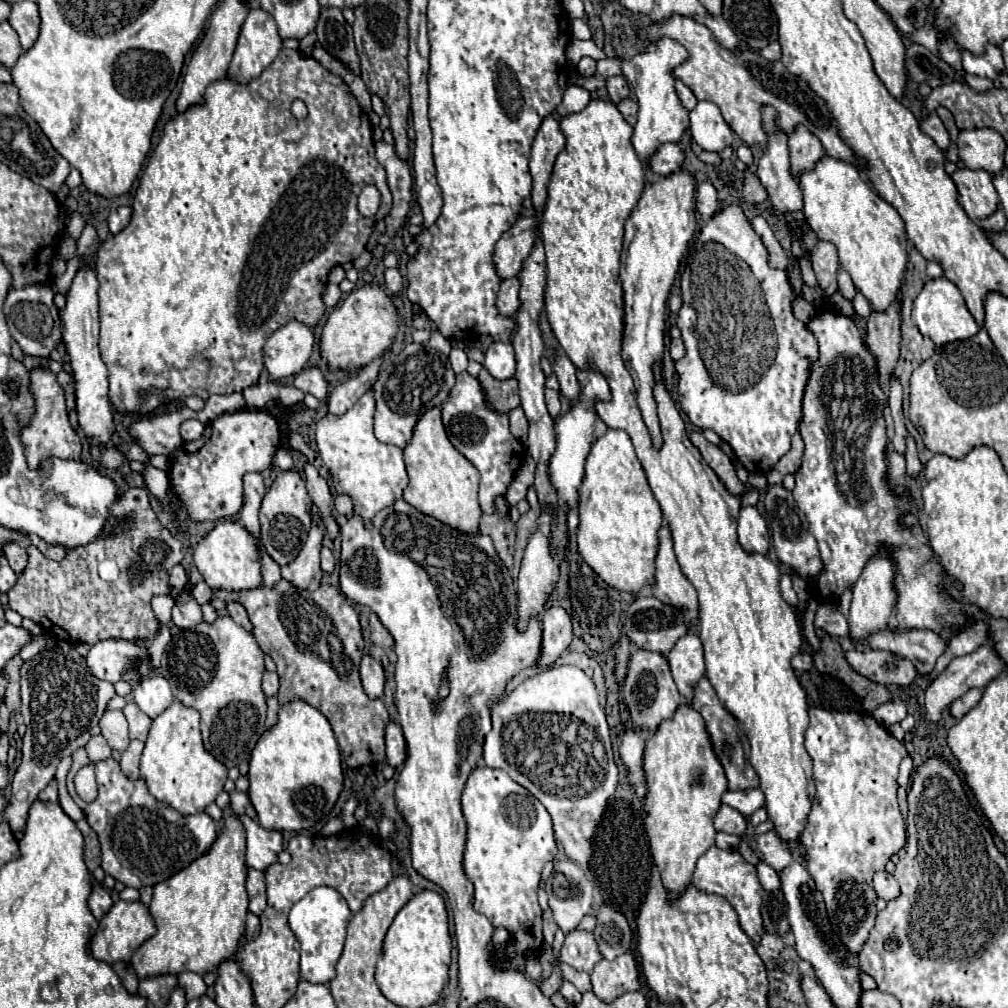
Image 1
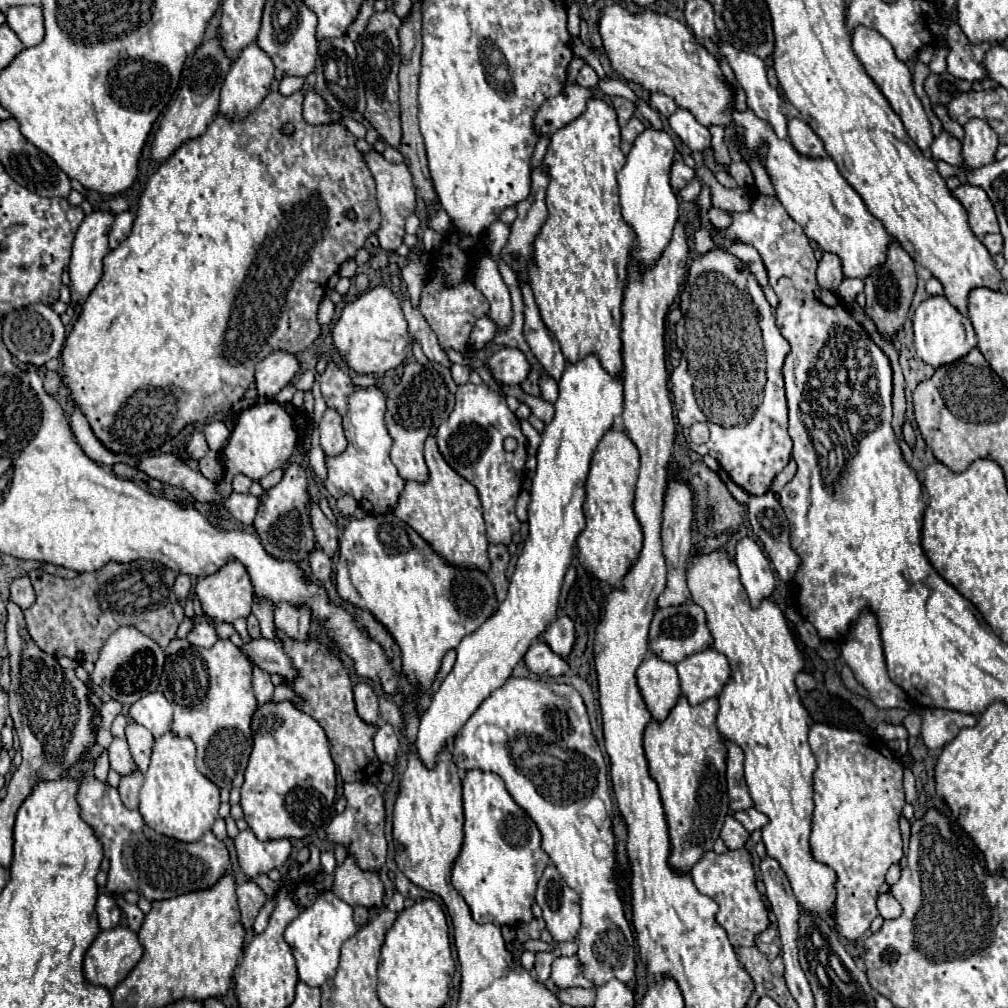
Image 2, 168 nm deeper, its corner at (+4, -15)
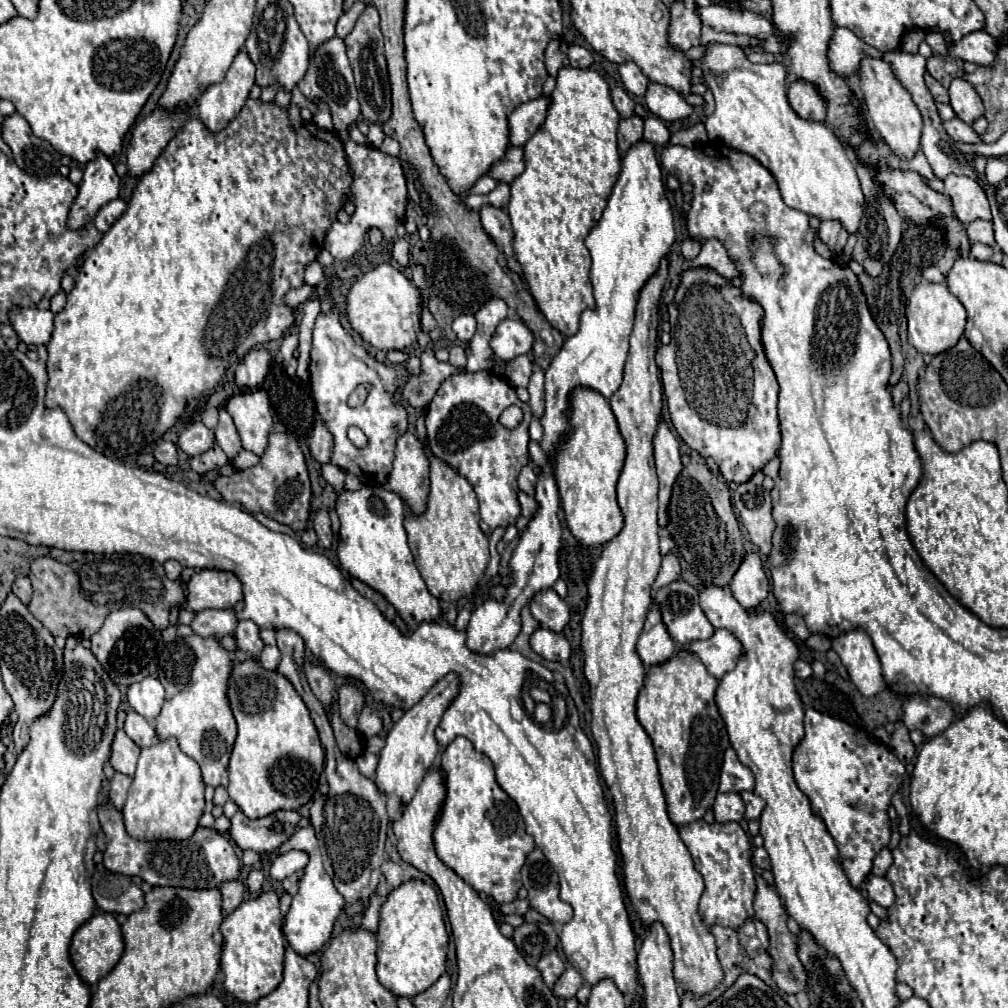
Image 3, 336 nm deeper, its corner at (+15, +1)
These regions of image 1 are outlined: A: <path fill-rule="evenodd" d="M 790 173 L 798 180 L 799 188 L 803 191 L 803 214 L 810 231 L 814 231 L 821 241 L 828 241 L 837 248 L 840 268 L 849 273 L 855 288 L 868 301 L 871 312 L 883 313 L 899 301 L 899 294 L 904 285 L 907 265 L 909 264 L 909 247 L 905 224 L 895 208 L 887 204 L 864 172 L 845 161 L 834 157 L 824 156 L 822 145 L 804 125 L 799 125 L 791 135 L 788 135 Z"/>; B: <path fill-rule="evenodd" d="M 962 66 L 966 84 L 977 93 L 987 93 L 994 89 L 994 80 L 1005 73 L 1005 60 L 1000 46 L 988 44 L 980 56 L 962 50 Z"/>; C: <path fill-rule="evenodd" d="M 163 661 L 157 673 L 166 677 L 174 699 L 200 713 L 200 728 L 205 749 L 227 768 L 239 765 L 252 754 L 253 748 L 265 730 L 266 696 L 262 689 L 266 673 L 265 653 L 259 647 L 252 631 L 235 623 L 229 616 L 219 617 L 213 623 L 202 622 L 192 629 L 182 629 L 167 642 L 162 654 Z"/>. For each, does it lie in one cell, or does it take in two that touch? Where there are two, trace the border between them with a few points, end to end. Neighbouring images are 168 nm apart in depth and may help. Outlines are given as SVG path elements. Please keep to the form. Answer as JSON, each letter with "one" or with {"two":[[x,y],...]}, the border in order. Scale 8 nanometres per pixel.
{"A":{"two":[[824,156],[809,172],[804,172],[798,180]]},"B":{"two":[[965,73],[986,77],[993,81]]},"C":"one"}

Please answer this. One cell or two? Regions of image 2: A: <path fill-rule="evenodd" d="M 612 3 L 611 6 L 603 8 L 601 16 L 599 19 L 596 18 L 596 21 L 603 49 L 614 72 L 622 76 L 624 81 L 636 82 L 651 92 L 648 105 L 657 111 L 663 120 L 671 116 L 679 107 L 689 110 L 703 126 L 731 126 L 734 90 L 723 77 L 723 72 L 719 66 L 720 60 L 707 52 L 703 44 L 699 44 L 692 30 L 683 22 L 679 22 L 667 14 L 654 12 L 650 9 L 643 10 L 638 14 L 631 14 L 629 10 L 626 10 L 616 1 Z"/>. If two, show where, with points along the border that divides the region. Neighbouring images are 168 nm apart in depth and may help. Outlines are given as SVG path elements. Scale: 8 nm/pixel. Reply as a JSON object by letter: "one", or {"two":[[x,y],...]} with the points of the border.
{"A":{"two":[[651,93],[653,91],[660,91],[668,95],[678,106]]}}

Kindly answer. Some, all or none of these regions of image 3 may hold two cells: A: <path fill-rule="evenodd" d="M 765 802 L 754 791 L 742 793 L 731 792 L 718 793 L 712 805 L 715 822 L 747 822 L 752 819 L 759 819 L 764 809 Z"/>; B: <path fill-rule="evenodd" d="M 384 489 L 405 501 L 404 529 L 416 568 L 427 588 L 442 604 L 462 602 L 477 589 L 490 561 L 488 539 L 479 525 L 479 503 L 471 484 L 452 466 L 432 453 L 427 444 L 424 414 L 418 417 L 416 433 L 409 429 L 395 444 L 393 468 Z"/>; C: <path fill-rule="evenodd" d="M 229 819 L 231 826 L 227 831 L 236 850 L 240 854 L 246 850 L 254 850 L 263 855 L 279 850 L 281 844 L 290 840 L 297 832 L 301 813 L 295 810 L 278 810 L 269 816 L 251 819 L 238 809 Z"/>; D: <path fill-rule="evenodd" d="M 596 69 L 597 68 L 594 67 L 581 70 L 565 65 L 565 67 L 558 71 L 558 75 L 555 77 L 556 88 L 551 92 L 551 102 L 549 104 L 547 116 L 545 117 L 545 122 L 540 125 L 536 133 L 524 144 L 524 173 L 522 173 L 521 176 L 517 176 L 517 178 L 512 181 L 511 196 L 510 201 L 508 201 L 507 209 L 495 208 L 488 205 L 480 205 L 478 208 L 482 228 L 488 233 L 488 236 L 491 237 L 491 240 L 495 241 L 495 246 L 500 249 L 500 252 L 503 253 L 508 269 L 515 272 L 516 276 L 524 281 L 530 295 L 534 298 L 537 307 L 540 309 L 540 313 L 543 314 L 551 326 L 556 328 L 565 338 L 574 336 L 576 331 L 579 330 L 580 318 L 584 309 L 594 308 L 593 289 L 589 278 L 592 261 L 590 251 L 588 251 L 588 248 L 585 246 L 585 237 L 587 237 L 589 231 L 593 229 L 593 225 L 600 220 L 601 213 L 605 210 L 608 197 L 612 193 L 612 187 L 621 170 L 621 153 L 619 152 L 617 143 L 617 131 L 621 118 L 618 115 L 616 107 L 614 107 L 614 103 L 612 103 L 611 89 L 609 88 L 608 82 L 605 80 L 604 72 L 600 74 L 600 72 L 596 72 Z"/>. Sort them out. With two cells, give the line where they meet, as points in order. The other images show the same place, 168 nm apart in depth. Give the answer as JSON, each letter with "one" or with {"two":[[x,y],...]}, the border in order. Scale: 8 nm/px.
{"A":{"two":[[740,793],[739,796],[744,805],[744,821]]},"B":{"two":[[415,434],[429,463],[428,491],[421,511],[406,509]]},"C":"one","D":{"two":[[507,209],[506,212],[512,229],[513,254],[520,265],[524,281]]}}

